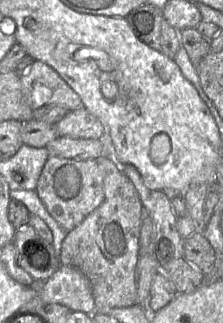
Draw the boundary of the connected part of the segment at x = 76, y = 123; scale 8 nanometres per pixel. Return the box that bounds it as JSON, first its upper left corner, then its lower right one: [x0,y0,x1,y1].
[55,107,106,139]

